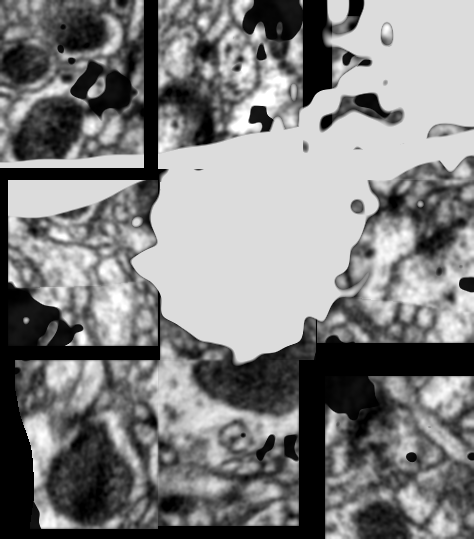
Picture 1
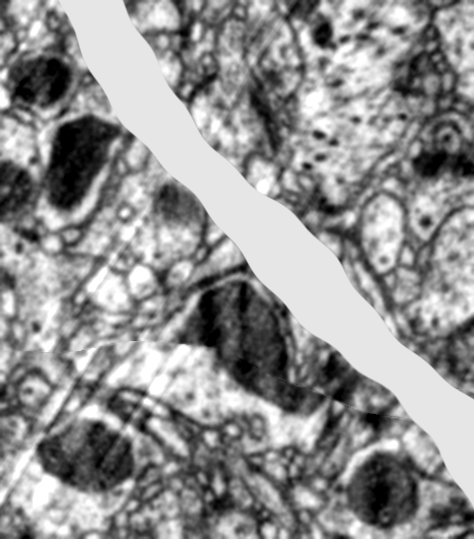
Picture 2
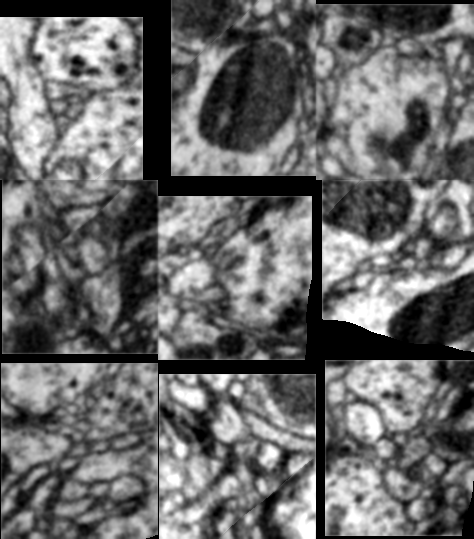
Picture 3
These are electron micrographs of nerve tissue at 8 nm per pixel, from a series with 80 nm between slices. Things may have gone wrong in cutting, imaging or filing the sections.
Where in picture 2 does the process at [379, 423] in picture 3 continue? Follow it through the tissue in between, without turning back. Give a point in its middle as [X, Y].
[382, 230]

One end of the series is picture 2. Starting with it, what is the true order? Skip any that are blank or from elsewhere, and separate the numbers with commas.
2, 1, 3

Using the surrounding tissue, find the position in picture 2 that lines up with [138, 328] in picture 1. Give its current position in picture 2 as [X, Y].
[67, 337]

